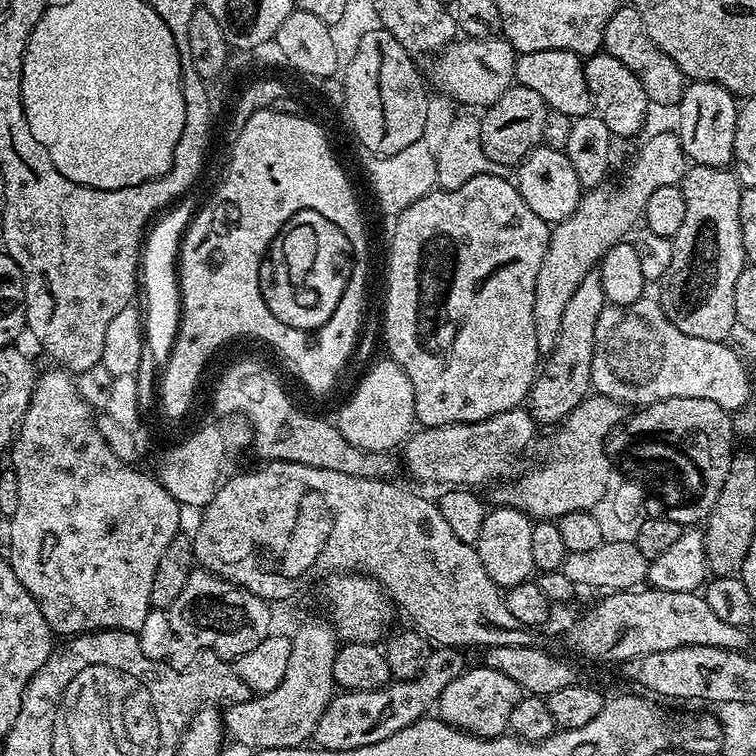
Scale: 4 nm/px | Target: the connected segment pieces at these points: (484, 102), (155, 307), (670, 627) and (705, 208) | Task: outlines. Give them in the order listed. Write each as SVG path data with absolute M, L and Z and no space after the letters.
M462 38L459 40L449 44L436 58L438 60L432 66L432 80L430 76L431 85L433 82L439 89L437 91L445 97L468 105L465 107L487 107L493 104L507 88L513 87L518 53L503 38L491 40Z
M184 198L175 206L169 207L151 225L146 236L146 243L142 248L142 296L144 292L145 304L143 304L142 319L146 337L146 352L147 355L154 358L157 366L167 364L168 355L171 354L176 341L176 331L180 329L178 253L180 242L184 239L184 234L187 232L194 215L194 207L192 208L190 200Z
M644 586L639 590L608 592L605 597L568 632L568 644L580 656L590 656L604 664L619 666L646 654L658 654L658 650L678 650L678 646L718 646L731 652L747 649L749 633L718 618L710 611L710 606L706 606L703 595L696 592L663 592L662 589Z
M692 164L679 185L686 198L686 219L678 234L671 237L674 258L670 258L670 270L658 284L660 308L682 334L724 342L737 327L734 285L746 267L738 218L742 185L735 171L701 164Z

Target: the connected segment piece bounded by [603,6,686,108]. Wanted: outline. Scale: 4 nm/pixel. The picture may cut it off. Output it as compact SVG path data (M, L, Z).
M635 6L617 7L610 22L606 22L603 51L618 58L618 62L622 62L622 66L626 66L626 70L630 70L638 82L642 82L642 90L646 90L649 105L656 107L657 104L660 108L679 105L684 96L686 77L670 57L658 50L650 34L646 34L646 26L642 26L642 18Z

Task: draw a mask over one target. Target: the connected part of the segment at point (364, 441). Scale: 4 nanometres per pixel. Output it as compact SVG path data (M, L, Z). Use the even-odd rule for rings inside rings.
M383 359L366 370L369 371L334 418L339 433L364 452L393 451L408 438L416 422L414 390L409 378L392 359Z

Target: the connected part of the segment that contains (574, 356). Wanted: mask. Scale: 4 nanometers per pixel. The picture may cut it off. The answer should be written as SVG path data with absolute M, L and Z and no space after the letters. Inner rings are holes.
M593 270L582 278L582 282L574 289L570 303L562 314L562 326L558 329L558 338L552 351L547 353L536 381L532 384L526 401L537 425L559 425L568 419L570 413L584 401L592 388L592 354L594 350L594 326L598 322L598 314L606 307L602 278L599 271Z

